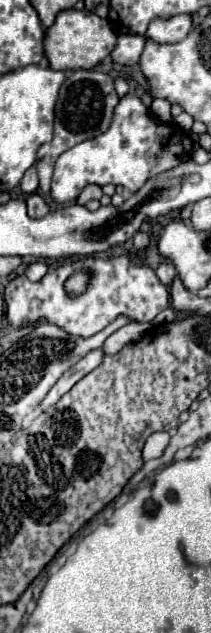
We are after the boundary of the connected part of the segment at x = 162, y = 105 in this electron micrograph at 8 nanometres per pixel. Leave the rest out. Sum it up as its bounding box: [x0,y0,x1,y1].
[150,98,171,123]

